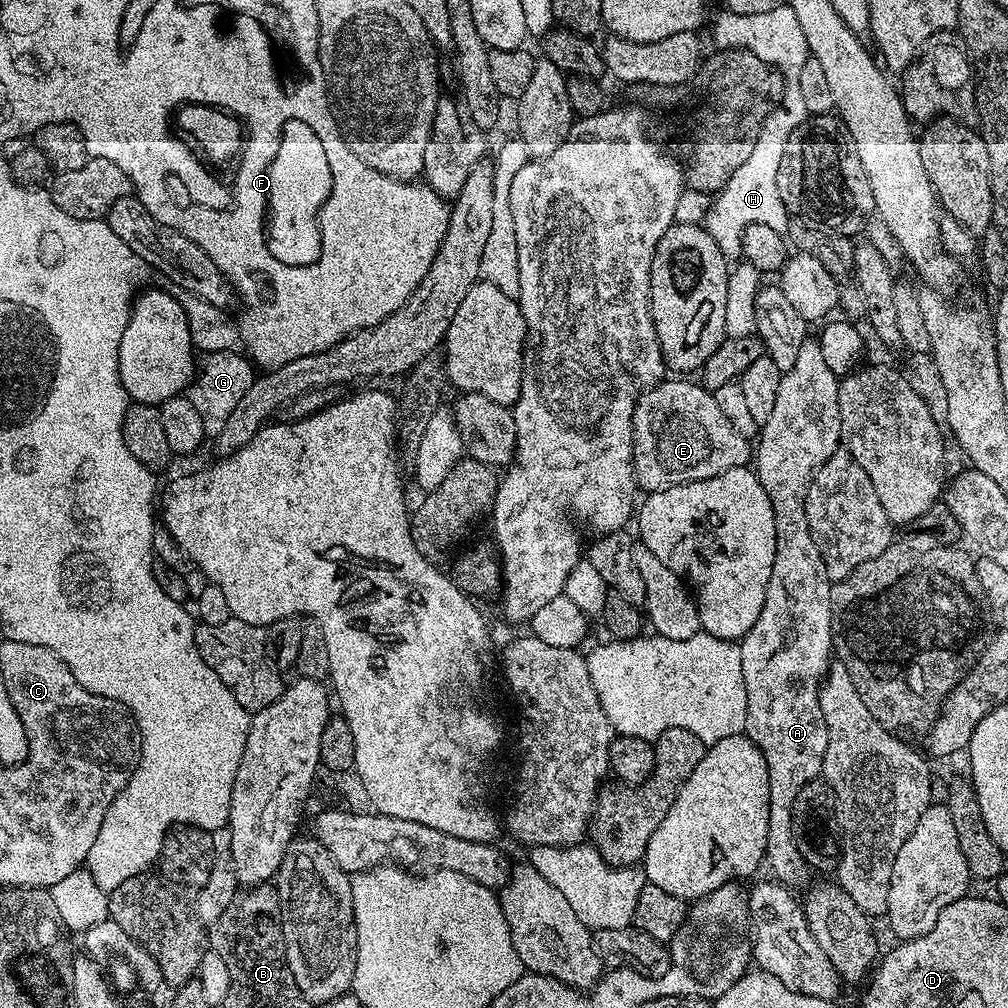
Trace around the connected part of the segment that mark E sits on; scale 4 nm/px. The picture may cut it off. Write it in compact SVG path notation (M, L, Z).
M665 378L660 383L648 389L647 392L638 398L638 402L634 406L634 418L632 419L632 465L636 468L636 482L637 485L645 493L661 492L670 486L678 486L686 482L698 482L706 478L714 478L718 474L726 474L726 470L734 470L735 468L743 468L753 459L754 448L750 443L749 437L738 434L738 430L734 430L734 426L730 426L730 421L726 418L726 414L722 414L722 410L718 407L715 395L709 392L703 384L693 382L688 378Z

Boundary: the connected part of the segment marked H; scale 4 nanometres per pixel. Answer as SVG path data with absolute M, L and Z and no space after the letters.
M781 6L766 10L766 14L738 14L727 10L721 12L721 16L712 24L715 47L720 50L758 50L758 55L765 62L784 73L787 84L780 104L766 118L762 134L758 134L758 142L750 158L746 158L746 162L742 162L742 166L738 166L738 170L730 174L726 186L715 193L713 200L716 201L709 206L708 213L705 214L704 220L702 219L702 227L708 231L710 238L714 238L714 242L718 242L718 250L722 250L724 256L735 258L742 253L742 234L746 234L746 226L770 226L770 230L778 230L781 234L789 231L790 220L787 215L782 214L778 194L778 166L782 162L782 154L790 134L810 115L806 110L806 101L802 98L802 90L798 87L800 71L810 59L810 53L802 34L802 26L798 23L798 16L790 7Z

